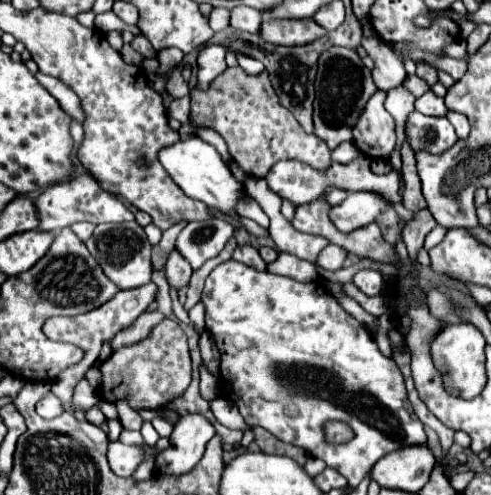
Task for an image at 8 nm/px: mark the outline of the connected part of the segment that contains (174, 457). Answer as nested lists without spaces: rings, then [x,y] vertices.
[[[182,415],[170,435],[170,447],[154,461],[158,475],[190,473],[202,459],[206,443],[214,437],[214,427],[202,415]]]

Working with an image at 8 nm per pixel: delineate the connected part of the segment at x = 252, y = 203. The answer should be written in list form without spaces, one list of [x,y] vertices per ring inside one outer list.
[[[244,193],[245,199],[240,200],[236,206],[237,212],[242,216],[256,221],[264,228],[269,227],[269,218],[259,204],[249,194]]]

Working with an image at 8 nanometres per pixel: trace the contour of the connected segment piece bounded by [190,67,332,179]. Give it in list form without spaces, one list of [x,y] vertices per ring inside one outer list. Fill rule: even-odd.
[[[228,67],[212,81],[208,91],[192,89],[192,121],[202,127],[216,129],[232,155],[232,159],[244,169],[248,177],[266,177],[270,167],[284,159],[294,159],[310,165],[312,169],[326,171],[332,165],[330,149],[316,135],[308,135],[296,121],[296,117],[284,109],[274,93],[268,71],[260,75],[248,75],[240,67]]]

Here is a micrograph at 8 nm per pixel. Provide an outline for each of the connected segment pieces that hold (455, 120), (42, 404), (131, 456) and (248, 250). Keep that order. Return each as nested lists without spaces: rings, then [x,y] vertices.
[[[450,111],[446,117],[448,117],[448,121],[454,125],[454,129],[456,129],[456,133],[458,133],[458,137],[460,137],[460,139],[468,137],[468,133],[470,133],[470,123],[468,123],[466,115]]]
[[[48,393],[42,401],[38,401],[36,413],[38,413],[42,419],[54,419],[54,417],[58,417],[58,415],[64,413],[64,405],[62,405],[62,401],[60,401],[56,395]]]
[[[120,441],[108,445],[108,463],[118,477],[130,477],[144,459],[146,449],[142,445],[124,445]]]
[[[250,245],[238,247],[238,249],[234,251],[232,259],[234,259],[234,261],[240,261],[240,263],[246,263],[246,265],[250,265],[250,267],[254,267],[254,269],[260,269],[260,271],[264,271],[264,267],[266,267],[266,263],[264,263],[262,257],[258,255],[258,251],[256,251],[254,247],[250,247]]]

